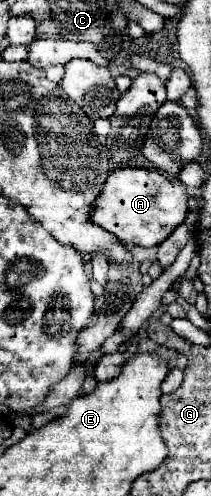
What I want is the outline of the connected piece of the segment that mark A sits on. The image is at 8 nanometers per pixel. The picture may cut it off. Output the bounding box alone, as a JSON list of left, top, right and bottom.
[89,167,189,247]

